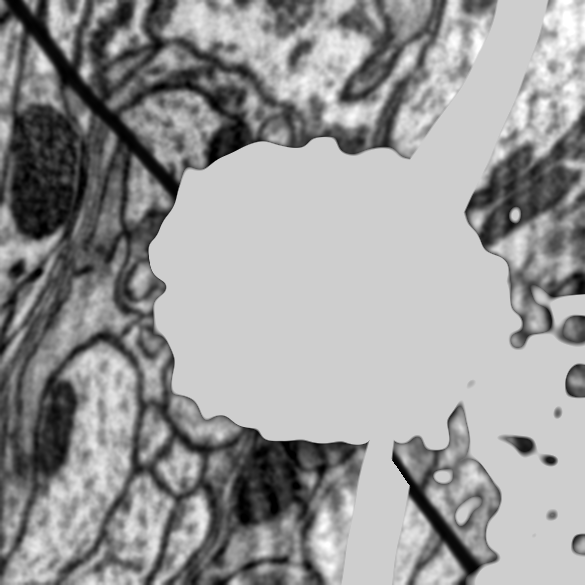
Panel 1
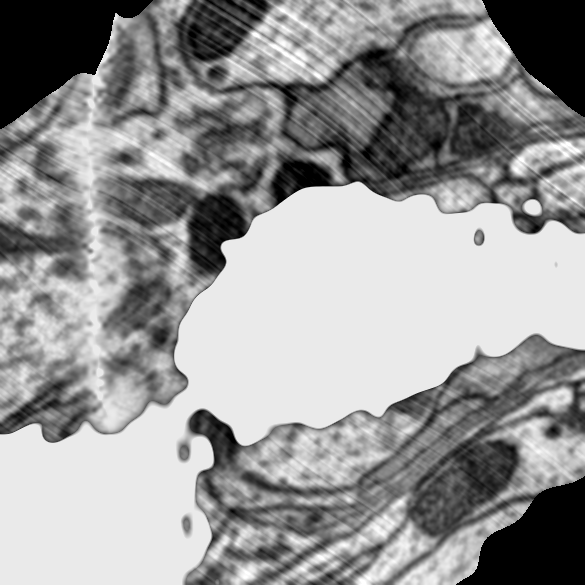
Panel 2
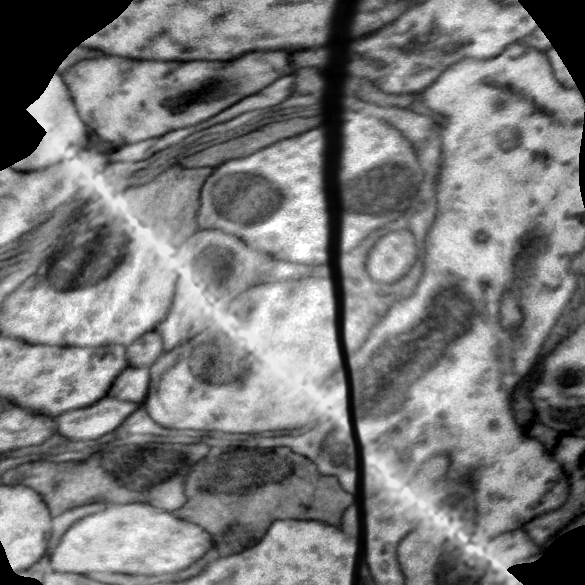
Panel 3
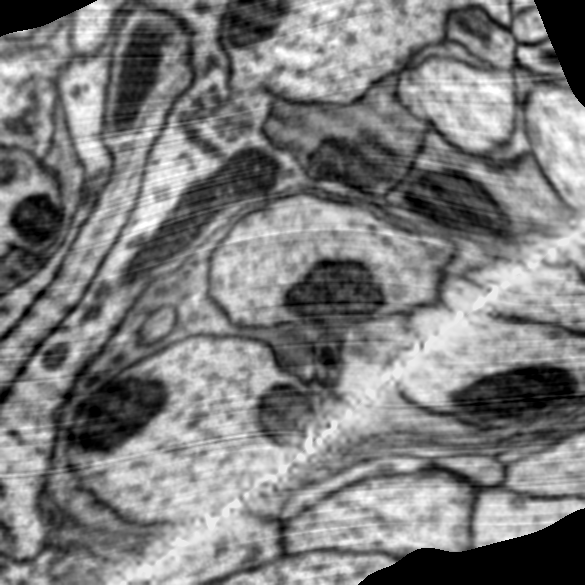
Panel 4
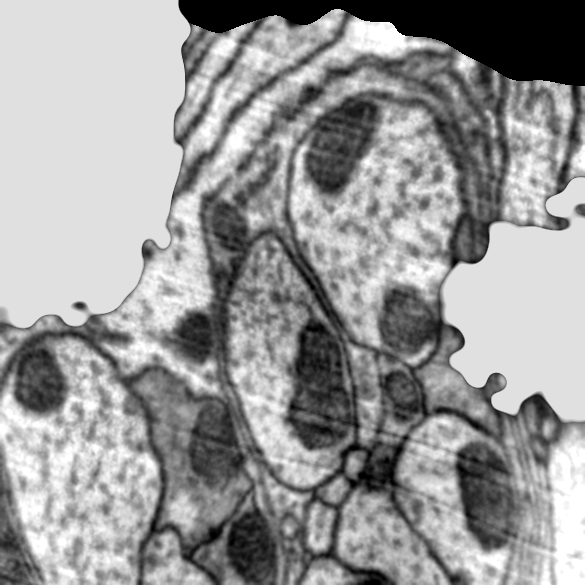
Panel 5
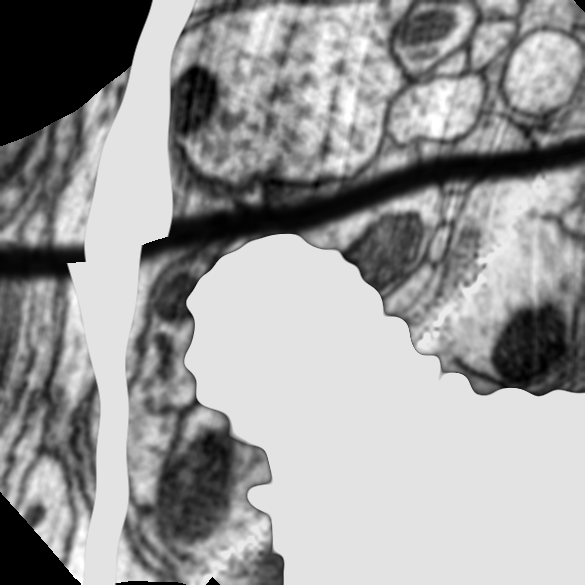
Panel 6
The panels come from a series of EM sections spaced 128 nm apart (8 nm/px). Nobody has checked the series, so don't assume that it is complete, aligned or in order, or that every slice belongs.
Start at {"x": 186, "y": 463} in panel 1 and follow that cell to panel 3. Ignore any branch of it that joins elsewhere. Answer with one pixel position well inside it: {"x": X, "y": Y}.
{"x": 134, "y": 385}

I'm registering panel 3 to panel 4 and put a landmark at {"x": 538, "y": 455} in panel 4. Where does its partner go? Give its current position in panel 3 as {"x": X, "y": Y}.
{"x": 76, "y": 193}

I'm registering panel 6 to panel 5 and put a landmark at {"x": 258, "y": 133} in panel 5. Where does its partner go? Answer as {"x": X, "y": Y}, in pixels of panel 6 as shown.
{"x": 136, "y": 397}

